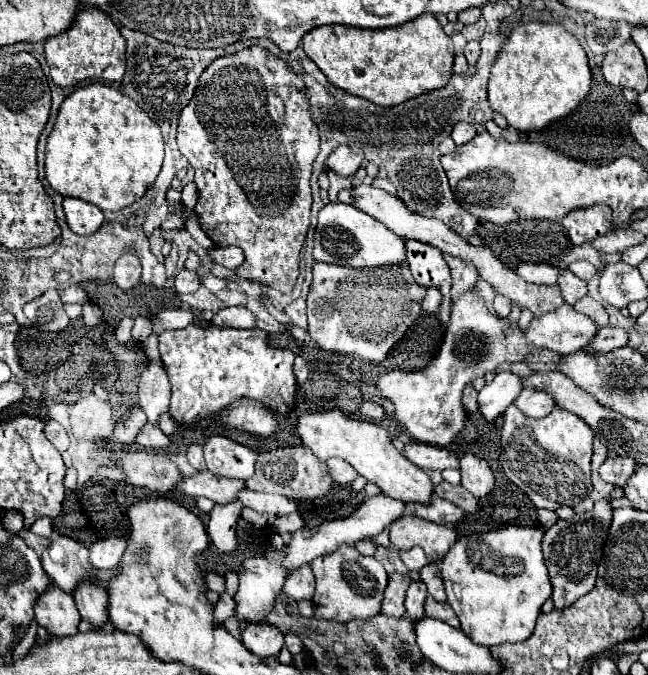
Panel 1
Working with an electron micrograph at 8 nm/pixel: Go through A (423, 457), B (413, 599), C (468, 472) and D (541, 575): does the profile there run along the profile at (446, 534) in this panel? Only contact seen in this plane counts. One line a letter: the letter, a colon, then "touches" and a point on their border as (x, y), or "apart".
A: apart
B: apart
C: apart
D: touches (447, 551)

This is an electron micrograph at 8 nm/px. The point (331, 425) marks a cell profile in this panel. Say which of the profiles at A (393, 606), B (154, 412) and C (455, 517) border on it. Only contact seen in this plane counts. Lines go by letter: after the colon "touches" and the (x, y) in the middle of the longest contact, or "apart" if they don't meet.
A: apart
B: apart
C: touches (423, 504)

